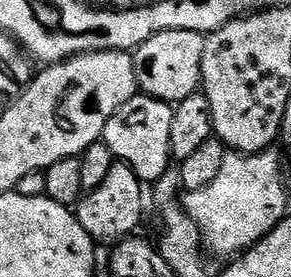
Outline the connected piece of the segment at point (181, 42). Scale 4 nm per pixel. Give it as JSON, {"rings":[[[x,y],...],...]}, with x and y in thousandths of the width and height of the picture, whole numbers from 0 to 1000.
{"rings":[[[629,105],[550,112],[522,126],[522,141],[509,141],[454,191],[478,325],[505,350],[574,372],[629,365],[646,357],[646,343],[684,332],[704,152],[698,123]]]}

